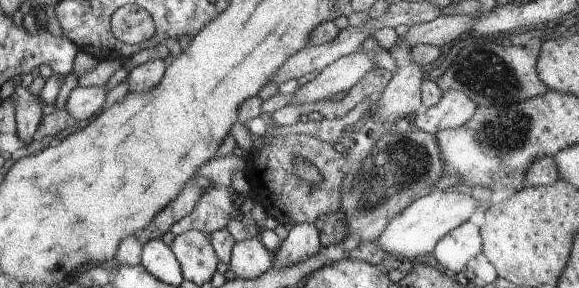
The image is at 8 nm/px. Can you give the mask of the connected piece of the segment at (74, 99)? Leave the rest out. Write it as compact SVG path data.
M78 86L68 95L65 110L70 114L71 123L94 117L104 105L108 90L105 87Z

